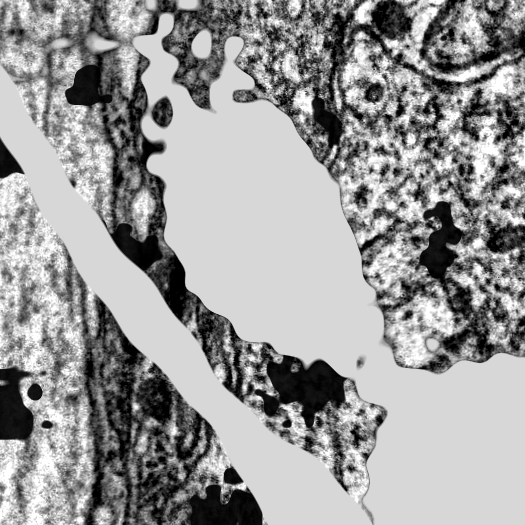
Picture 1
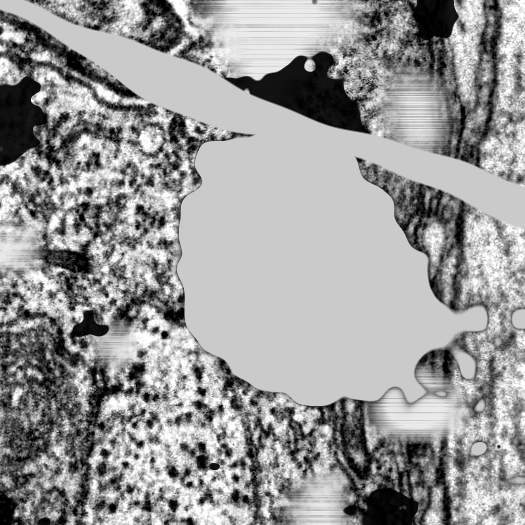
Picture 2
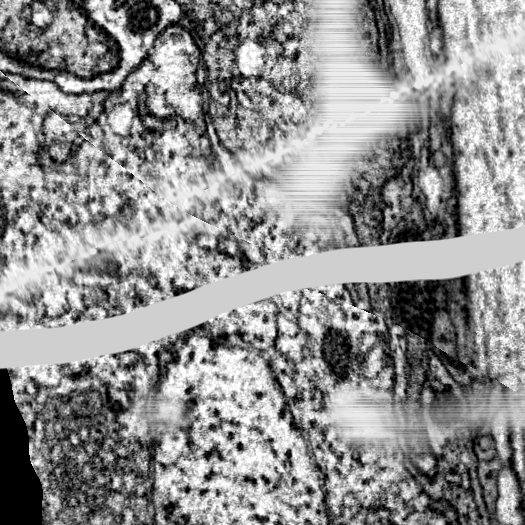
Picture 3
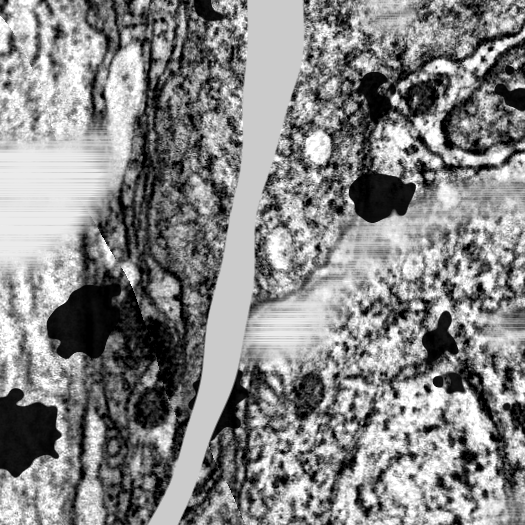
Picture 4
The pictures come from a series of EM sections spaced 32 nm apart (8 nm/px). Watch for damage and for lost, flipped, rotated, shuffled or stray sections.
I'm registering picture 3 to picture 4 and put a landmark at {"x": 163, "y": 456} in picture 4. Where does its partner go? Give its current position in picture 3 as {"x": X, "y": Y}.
{"x": 440, "y": 453}

